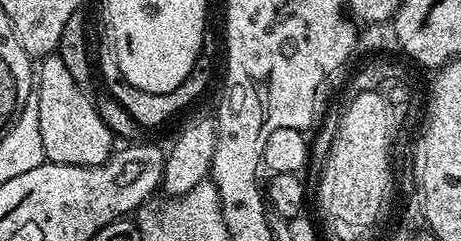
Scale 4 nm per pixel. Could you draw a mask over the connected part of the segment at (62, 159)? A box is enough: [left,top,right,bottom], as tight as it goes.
[37,53,111,166]

